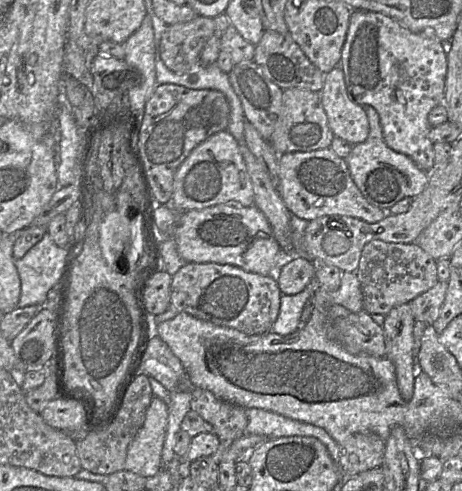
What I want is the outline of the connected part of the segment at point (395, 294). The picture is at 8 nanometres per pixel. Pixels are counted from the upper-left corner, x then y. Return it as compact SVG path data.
M371 240L361 251L356 276L361 286L363 310L386 315L393 307L408 303L437 282L436 260L416 243Z

